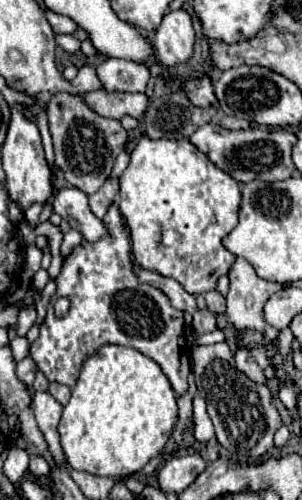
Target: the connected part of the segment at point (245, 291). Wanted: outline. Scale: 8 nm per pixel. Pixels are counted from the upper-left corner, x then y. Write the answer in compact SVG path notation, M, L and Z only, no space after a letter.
M237 256L231 270L229 270L229 294L227 294L227 320L233 324L233 328L237 330L243 330L243 328L251 328L251 330L259 330L263 332L269 340L275 340L277 338L277 330L271 328L265 318L263 318L263 306L267 302L267 298L273 294L273 292L279 292L283 286L277 284L277 282L267 282L263 278L257 276L257 272L253 270L253 266Z

